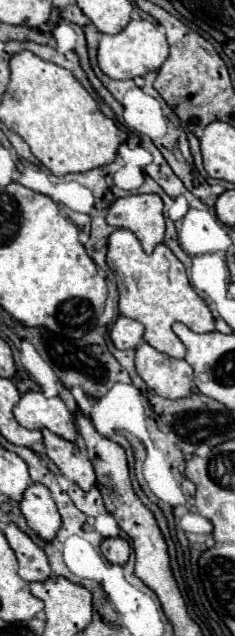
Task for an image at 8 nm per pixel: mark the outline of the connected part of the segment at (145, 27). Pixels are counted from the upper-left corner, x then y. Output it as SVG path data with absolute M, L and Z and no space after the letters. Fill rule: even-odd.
M132 19L126 29L116 35L102 35L98 45L98 67L110 79L134 79L144 77L150 71L158 71L160 65L168 57L168 43L166 33L144 19Z

